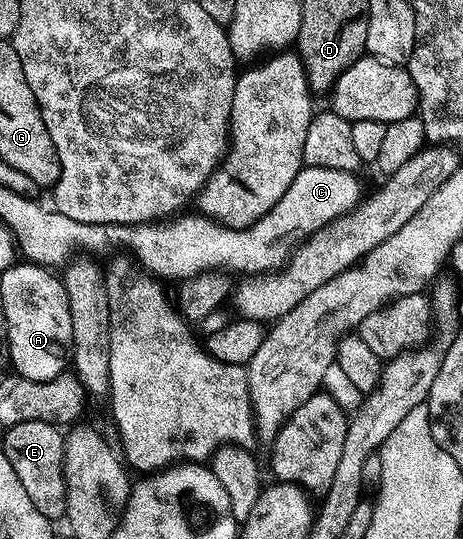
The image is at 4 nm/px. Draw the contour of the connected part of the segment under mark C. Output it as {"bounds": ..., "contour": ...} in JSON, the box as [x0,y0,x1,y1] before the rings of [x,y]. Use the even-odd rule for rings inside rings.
{"bounds":[115,166,360,281],"contour":[[[304,166],[297,177],[293,177],[293,185],[281,193],[281,201],[277,201],[277,205],[273,205],[273,209],[269,209],[269,213],[261,216],[251,227],[225,227],[201,213],[196,214],[196,225],[211,231],[211,255],[191,255],[191,247],[187,244],[191,235],[183,228],[182,221],[177,219],[179,217],[170,221],[116,226],[115,239],[127,247],[131,246],[140,259],[138,262],[152,276],[163,281],[182,281],[209,268],[228,269],[233,273],[274,271],[287,262],[300,241],[351,211],[360,202],[359,183],[355,178],[349,171]]]}

